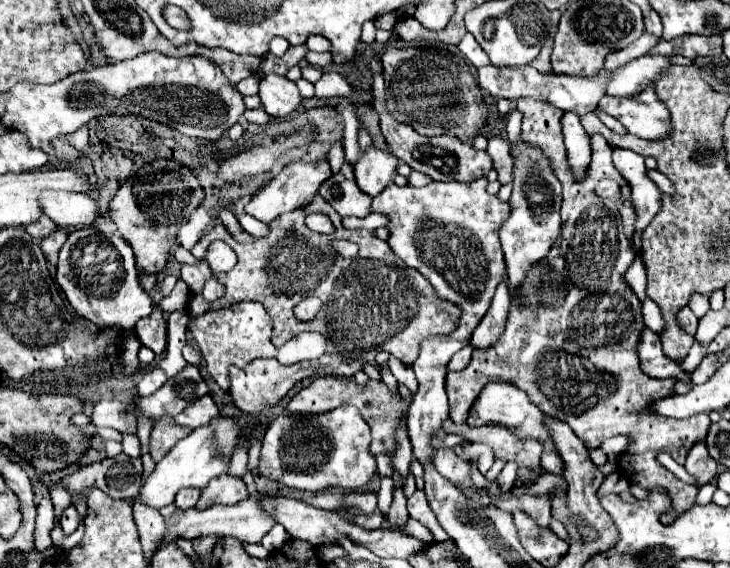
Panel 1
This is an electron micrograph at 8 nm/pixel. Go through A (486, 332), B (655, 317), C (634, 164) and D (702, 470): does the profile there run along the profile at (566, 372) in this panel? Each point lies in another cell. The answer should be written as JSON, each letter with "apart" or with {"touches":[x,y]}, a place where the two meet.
{"A":{"touches":[503,329]},"B":{"touches":[642,314]},"C":{"touches":[627,184]},"D":{"touches":[690,448]}}

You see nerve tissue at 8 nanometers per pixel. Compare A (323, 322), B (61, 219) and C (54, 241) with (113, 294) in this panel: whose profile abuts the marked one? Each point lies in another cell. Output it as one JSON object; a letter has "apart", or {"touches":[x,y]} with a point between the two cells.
{"A":{"touches":[189,288]},"B":{"touches":[85,225]},"C":{"touches":[59,250]}}

